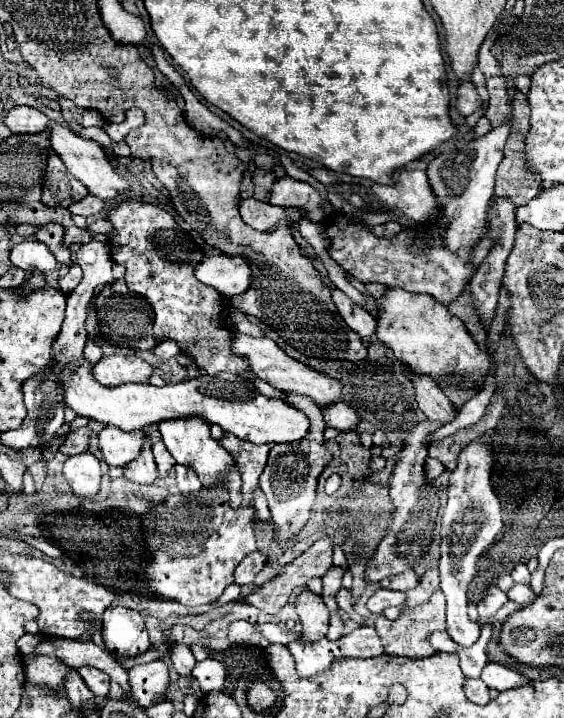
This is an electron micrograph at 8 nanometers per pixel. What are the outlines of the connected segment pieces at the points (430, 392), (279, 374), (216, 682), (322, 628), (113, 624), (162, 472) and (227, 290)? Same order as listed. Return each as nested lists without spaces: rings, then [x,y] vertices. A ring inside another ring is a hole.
[[[413,376],[413,384],[415,384],[417,404],[429,420],[449,424],[457,418],[455,406],[451,404],[451,400],[443,394],[443,390],[431,378]]]
[[[235,334],[233,338],[233,350],[235,354],[243,354],[249,358],[251,362],[251,368],[255,372],[255,376],[259,376],[261,380],[269,382],[271,386],[275,386],[277,390],[281,392],[293,392],[293,394],[301,394],[301,396],[307,396],[311,398],[319,408],[327,408],[335,402],[341,400],[341,390],[343,390],[343,384],[323,372],[317,372],[309,366],[305,366],[303,362],[291,358],[285,350],[281,350],[273,340],[269,338],[251,338],[251,336],[245,336],[245,334]]]
[[[207,658],[207,660],[195,664],[193,678],[197,678],[203,692],[221,692],[225,678],[227,678],[227,670],[225,670],[223,662]]]
[[[307,590],[297,598],[295,608],[297,608],[299,620],[303,626],[303,630],[299,634],[299,642],[311,644],[311,642],[325,638],[327,628],[329,628],[329,614],[327,614],[327,608],[325,608],[321,596]]]
[[[109,606],[103,612],[101,636],[105,646],[119,656],[137,656],[151,646],[143,616],[123,606]]]
[[[159,438],[153,440],[153,456],[155,462],[157,462],[159,478],[165,478],[165,476],[169,474],[169,470],[175,466],[175,460],[173,460],[173,456],[167,452],[163,440],[159,440]]]
[[[219,254],[205,258],[197,266],[195,276],[199,282],[215,288],[219,294],[233,298],[243,294],[251,284],[251,266],[247,258],[231,258],[227,254]]]

